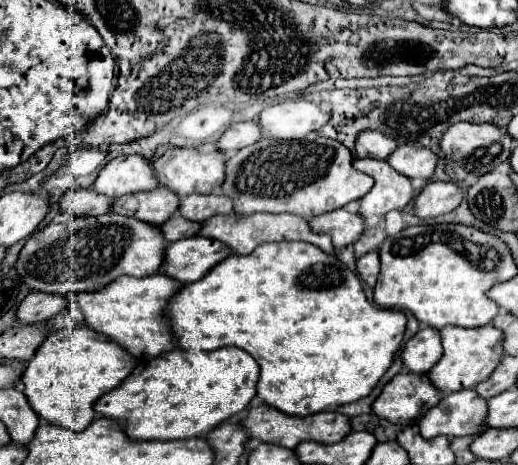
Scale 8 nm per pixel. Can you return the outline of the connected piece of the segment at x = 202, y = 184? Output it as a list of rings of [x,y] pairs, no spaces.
[[[172,147],[162,157],[158,157],[152,165],[154,165],[154,177],[158,179],[158,185],[168,187],[178,197],[186,197],[192,193],[202,193],[202,195],[214,193],[214,189],[222,185],[224,163],[226,163],[226,157],[222,157],[222,153],[218,151],[200,153],[192,147]]]

